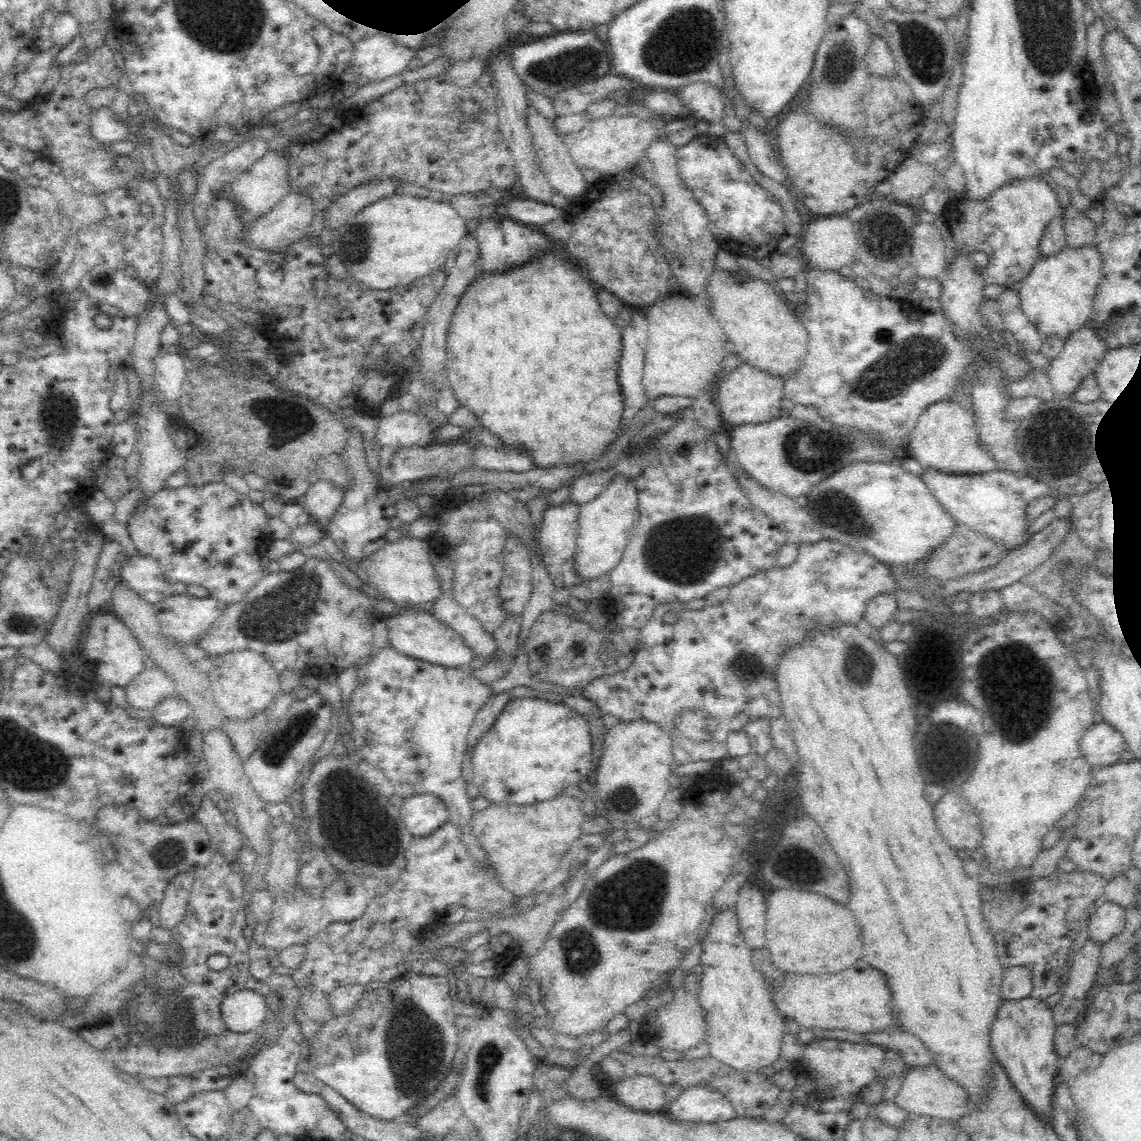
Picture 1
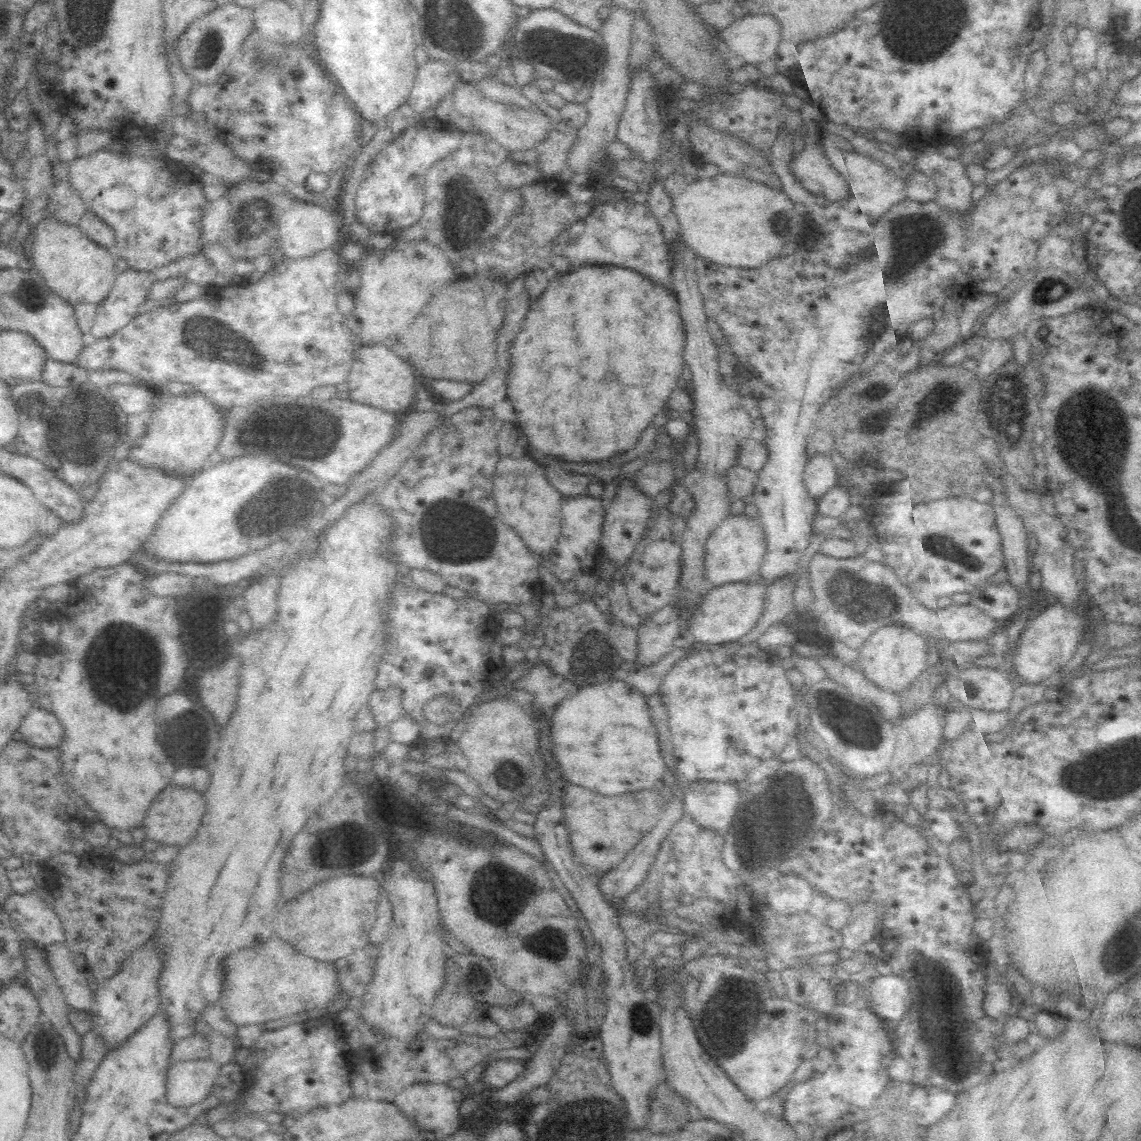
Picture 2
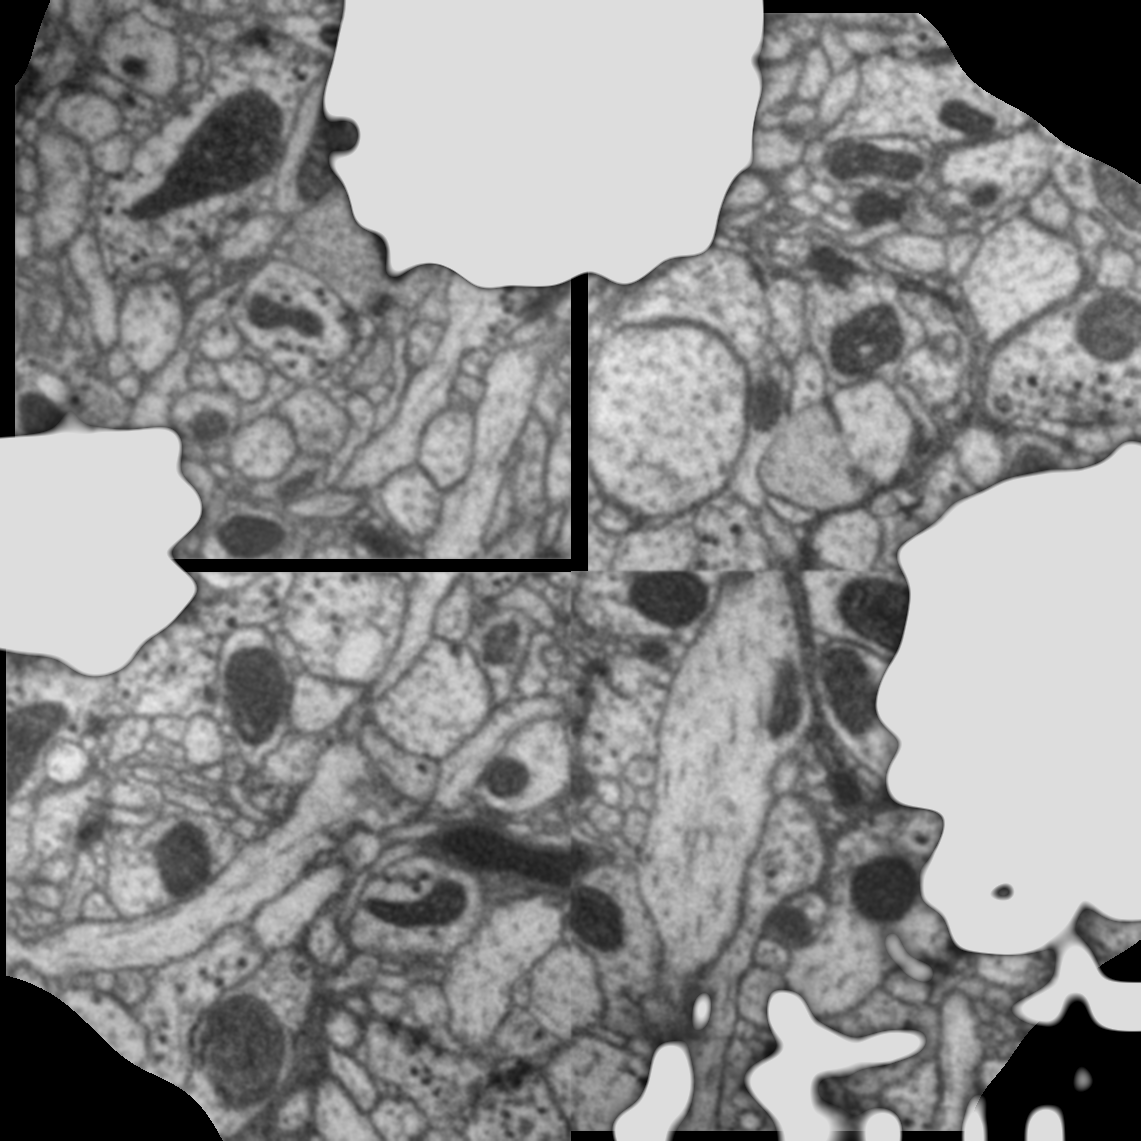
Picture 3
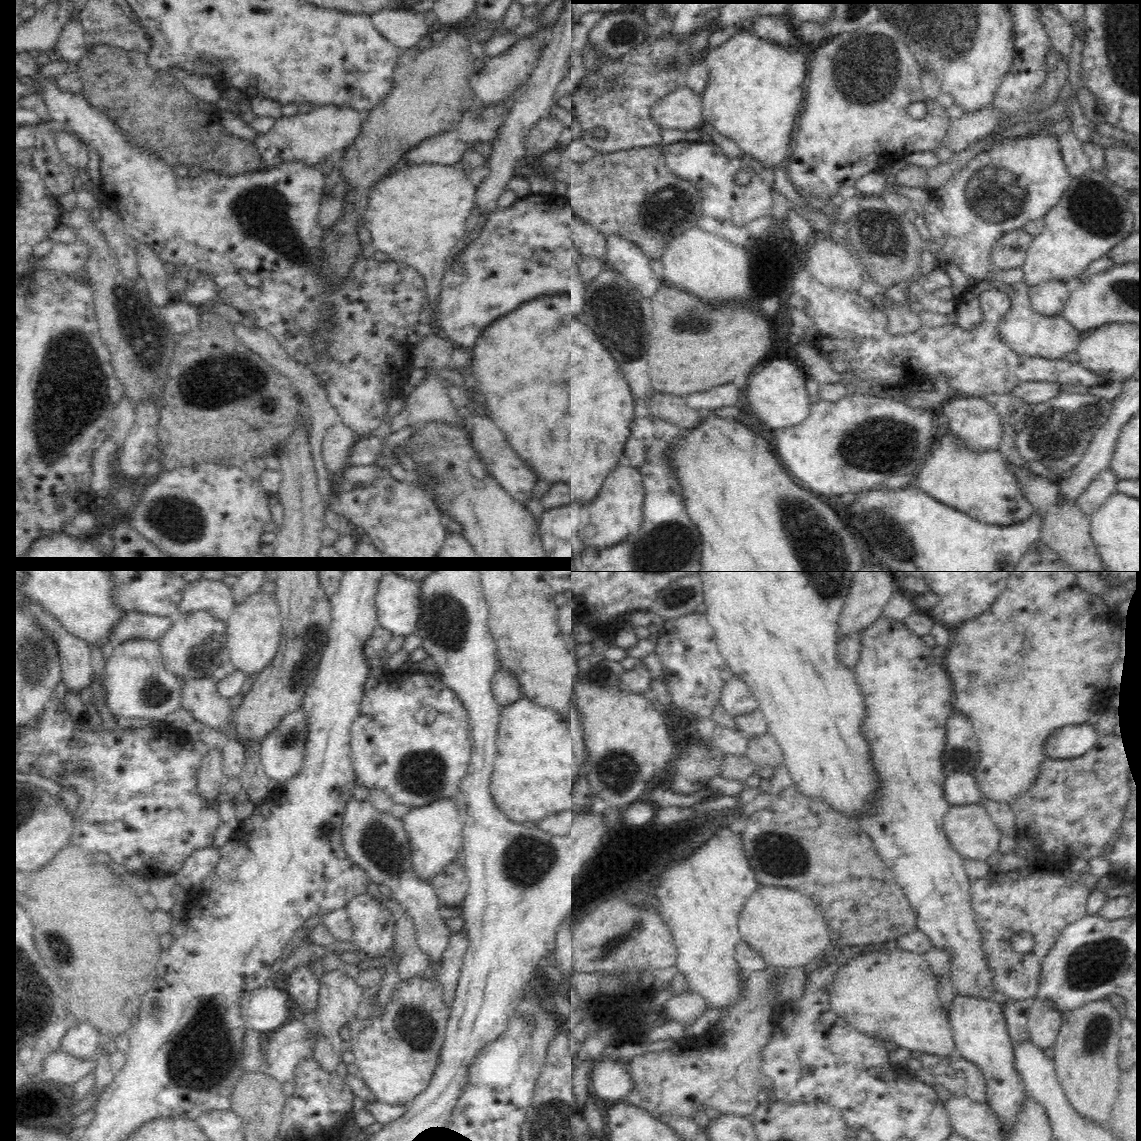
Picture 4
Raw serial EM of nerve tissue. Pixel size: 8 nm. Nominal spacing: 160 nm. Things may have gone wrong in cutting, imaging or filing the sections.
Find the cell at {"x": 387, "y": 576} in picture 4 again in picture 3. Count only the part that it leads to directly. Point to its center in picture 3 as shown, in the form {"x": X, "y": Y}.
{"x": 411, "y": 499}

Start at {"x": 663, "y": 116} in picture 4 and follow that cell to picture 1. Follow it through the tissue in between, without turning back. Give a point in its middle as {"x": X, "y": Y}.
{"x": 610, "y": 144}

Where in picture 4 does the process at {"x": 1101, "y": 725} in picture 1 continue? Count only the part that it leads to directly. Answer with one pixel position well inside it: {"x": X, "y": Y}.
{"x": 1072, "y": 742}

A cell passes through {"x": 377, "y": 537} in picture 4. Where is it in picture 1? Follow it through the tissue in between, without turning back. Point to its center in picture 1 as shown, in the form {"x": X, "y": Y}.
{"x": 401, "y": 572}

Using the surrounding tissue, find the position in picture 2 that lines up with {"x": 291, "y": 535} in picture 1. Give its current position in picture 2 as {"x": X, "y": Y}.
{"x": 845, "y": 521}

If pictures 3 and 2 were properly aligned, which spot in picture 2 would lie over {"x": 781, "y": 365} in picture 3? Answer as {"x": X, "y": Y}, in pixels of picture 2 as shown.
{"x": 523, "y": 268}

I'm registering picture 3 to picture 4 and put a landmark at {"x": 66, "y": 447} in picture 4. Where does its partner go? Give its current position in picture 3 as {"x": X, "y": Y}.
{"x": 209, "y": 182}

